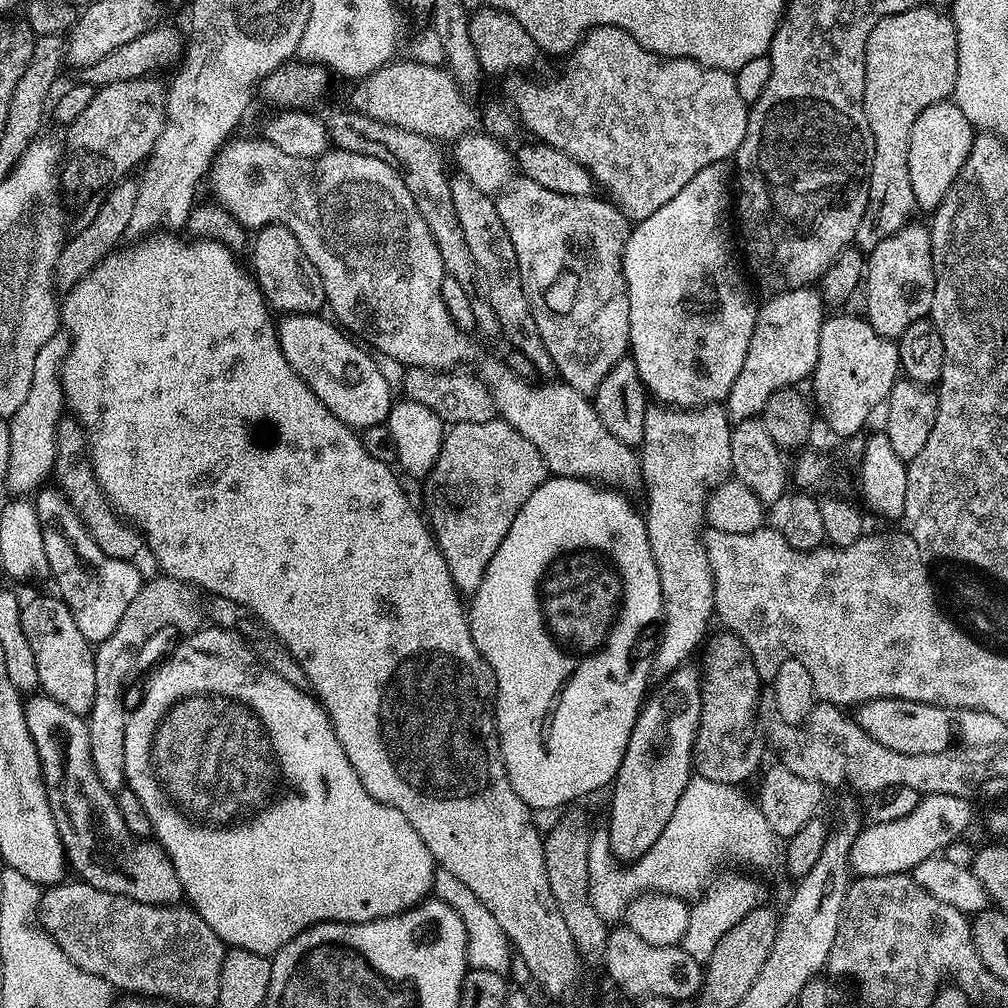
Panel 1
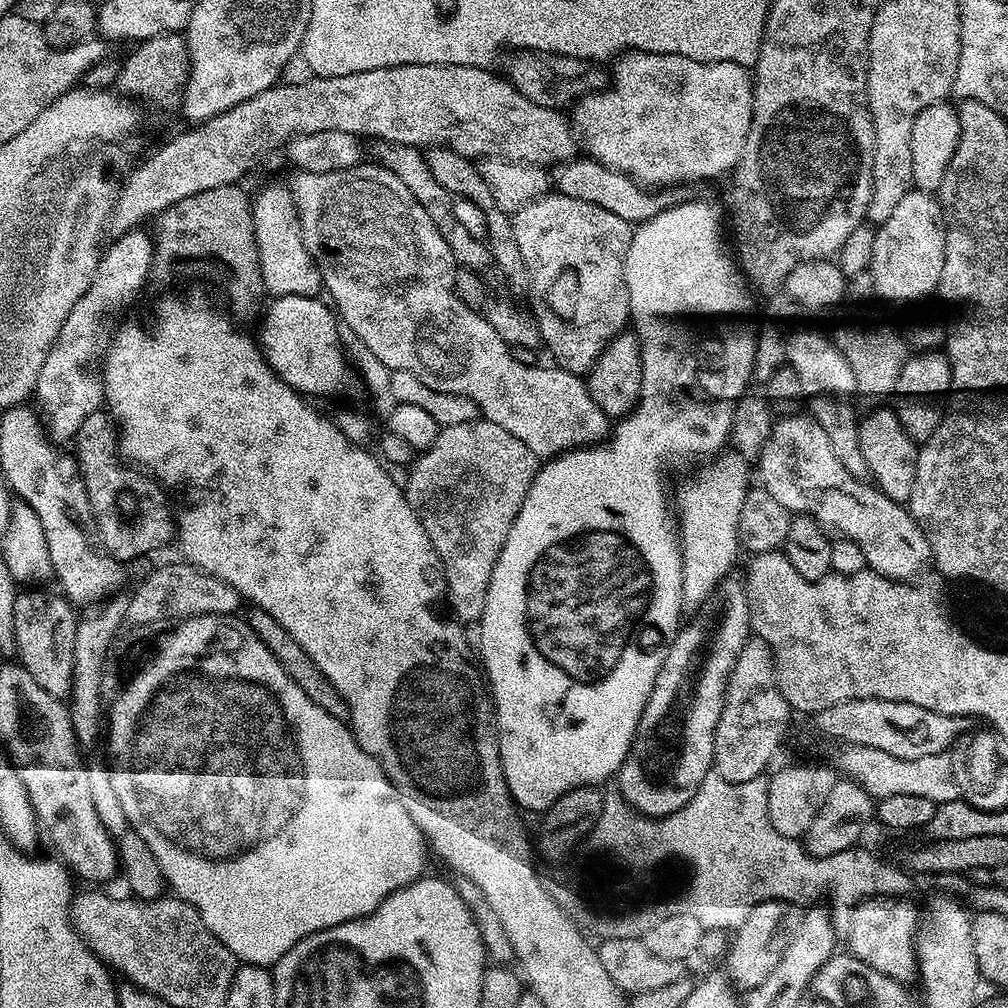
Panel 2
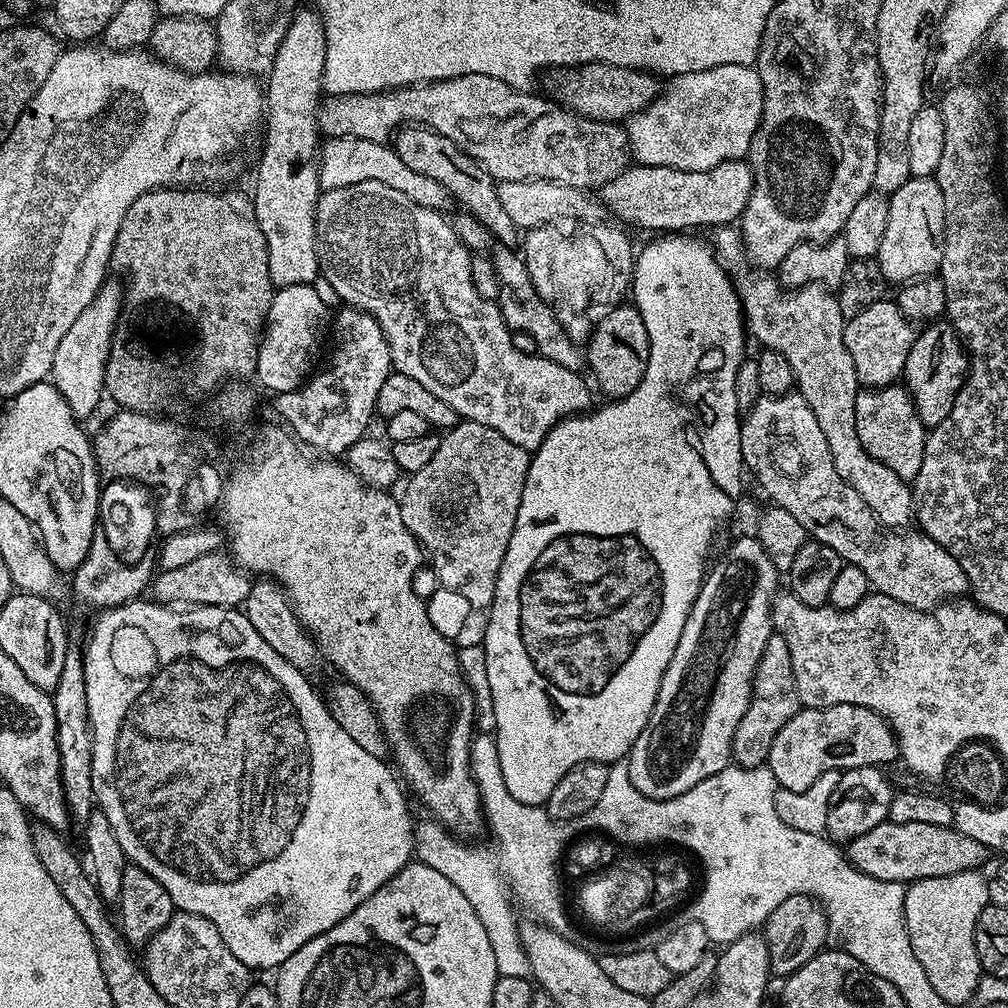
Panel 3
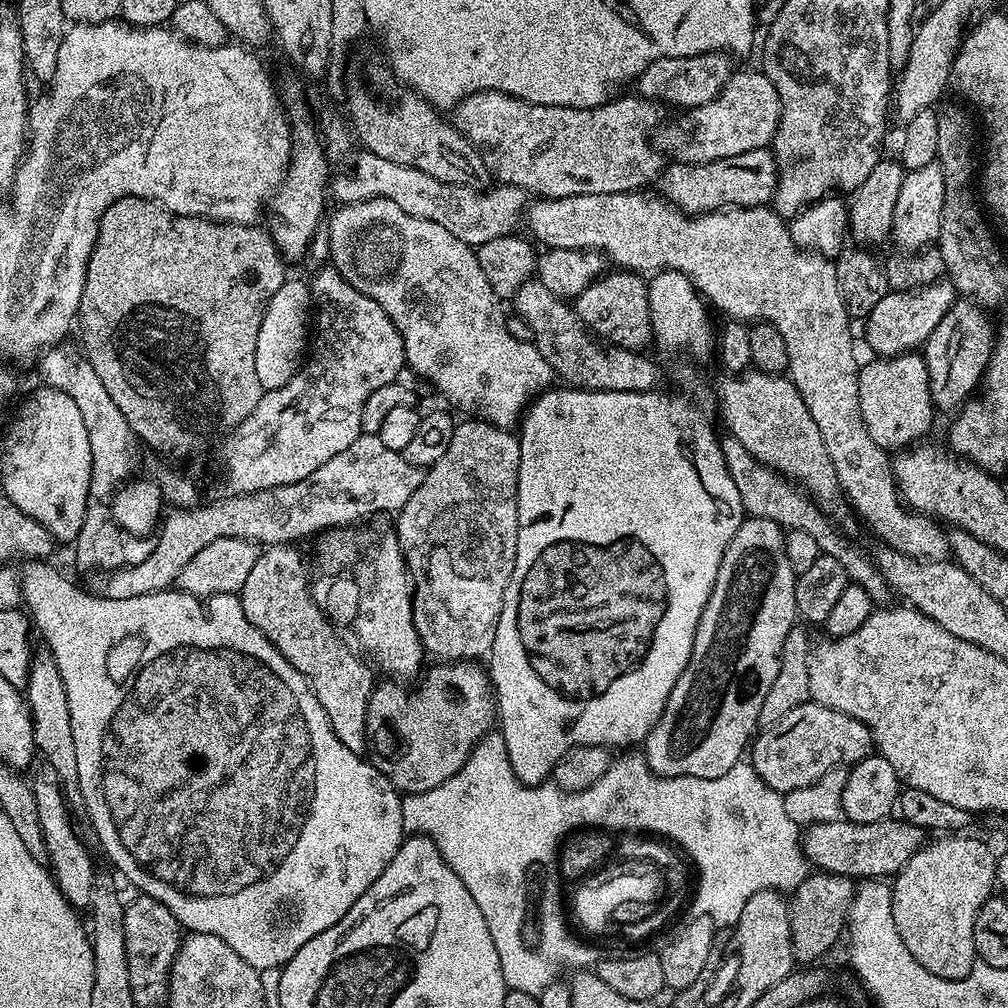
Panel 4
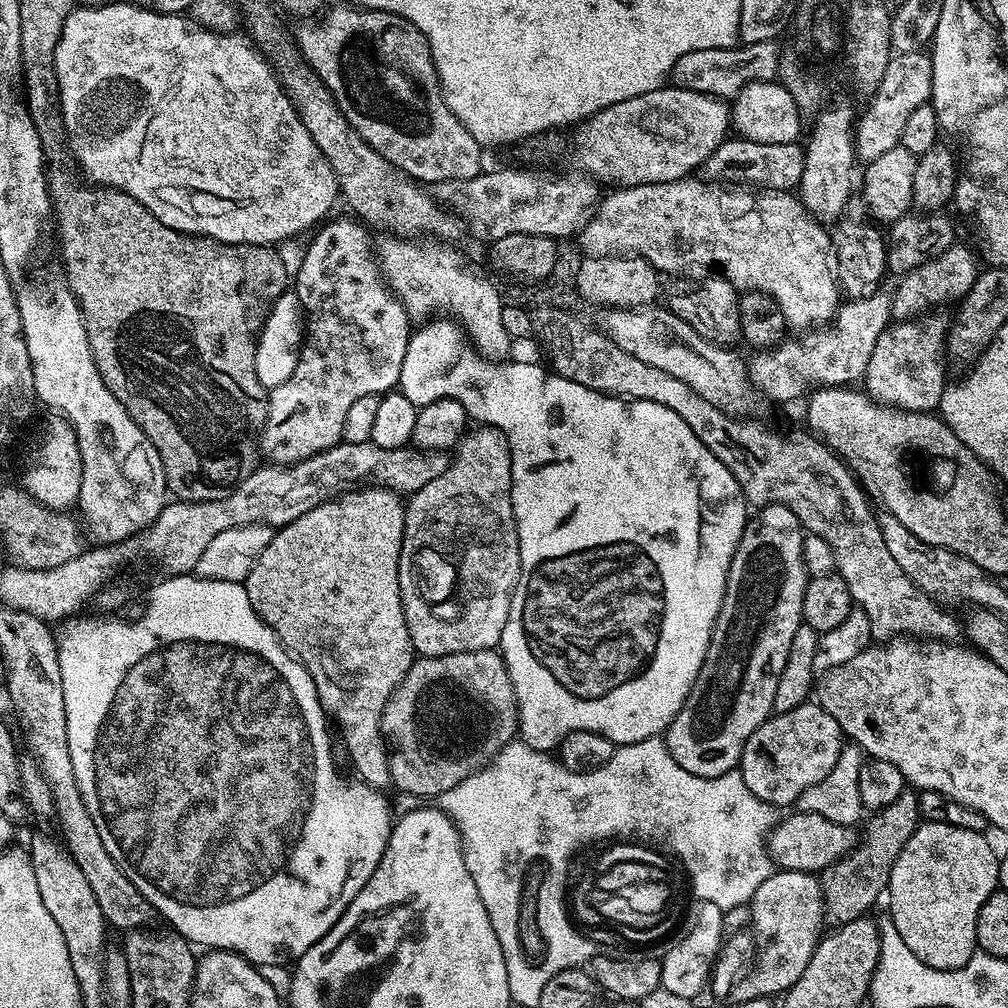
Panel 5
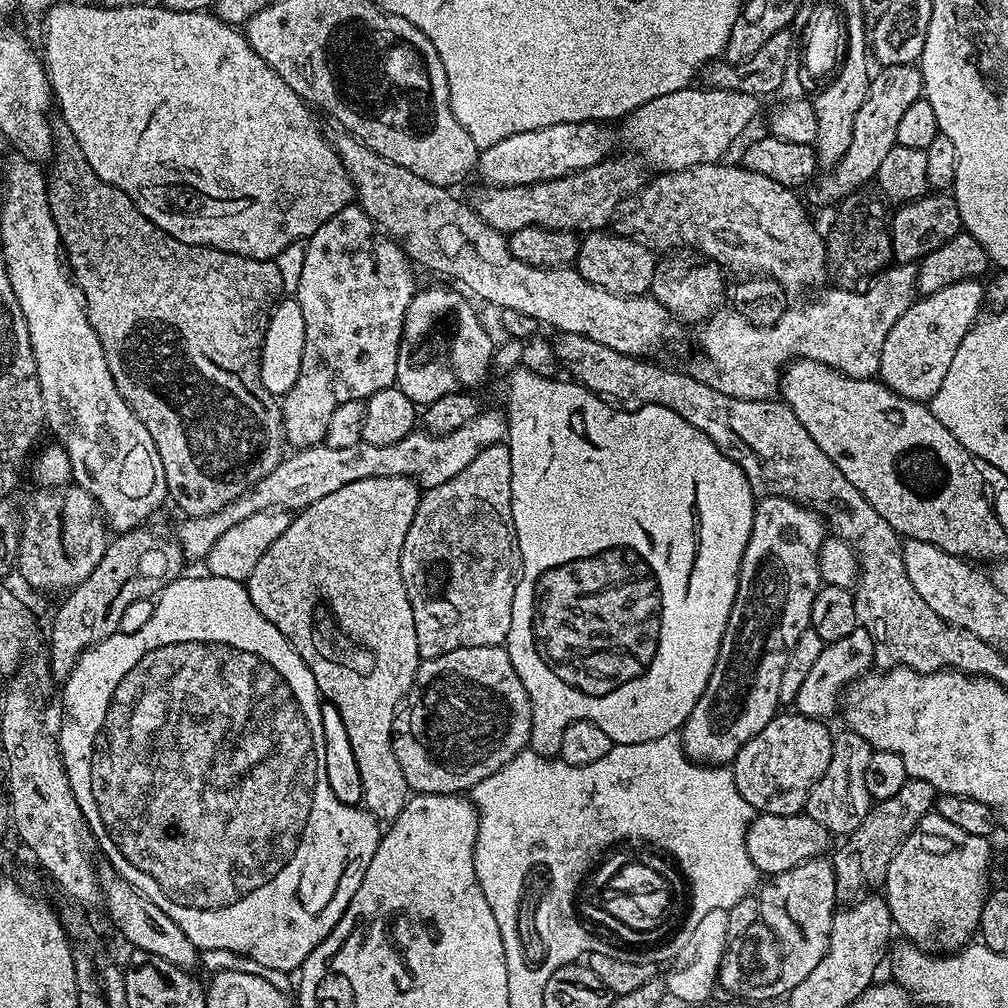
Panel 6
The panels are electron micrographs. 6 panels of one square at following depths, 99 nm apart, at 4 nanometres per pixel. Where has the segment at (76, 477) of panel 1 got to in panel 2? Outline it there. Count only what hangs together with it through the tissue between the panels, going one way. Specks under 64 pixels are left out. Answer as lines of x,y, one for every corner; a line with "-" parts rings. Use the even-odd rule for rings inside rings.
107,411
90,414
90,418
78,426
74,455
76,465
80,467
80,477
86,486
86,494
90,498
90,510
94,514
100,542
113,560
129,562
173,543
177,521
174,519
174,508
172,512
168,505
169,493
151,474
133,470
125,463
118,451
118,425
-
124,492
132,495
132,508
136,511
129,524
120,509

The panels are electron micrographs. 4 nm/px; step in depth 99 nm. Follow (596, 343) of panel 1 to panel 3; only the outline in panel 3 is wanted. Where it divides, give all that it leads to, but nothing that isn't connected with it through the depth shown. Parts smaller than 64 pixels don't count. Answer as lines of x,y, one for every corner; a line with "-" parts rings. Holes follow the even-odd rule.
596,224
589,232
559,232
556,226
541,226
527,229
522,236
524,248
522,255
528,264
528,273
536,287
536,293
552,307
552,313
566,330
571,340
587,341
594,327
593,317
588,317
588,303
591,300
605,300
605,305
615,306
629,295
632,287
632,269
634,267
634,248
628,241
623,227
612,224

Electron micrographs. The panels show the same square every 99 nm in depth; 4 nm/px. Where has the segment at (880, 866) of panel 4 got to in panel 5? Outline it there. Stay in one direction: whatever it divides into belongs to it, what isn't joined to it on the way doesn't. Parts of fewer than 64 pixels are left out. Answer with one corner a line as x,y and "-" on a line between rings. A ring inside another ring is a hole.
799,810
793,811
793,816
788,816
779,821
776,827
772,829
770,837
767,840
770,855
781,869
790,872
811,872
819,874
825,868
830,867
835,860
840,860
847,856
858,844
858,832
855,827
847,824
835,824
830,822
830,818
822,818
822,814
810,814

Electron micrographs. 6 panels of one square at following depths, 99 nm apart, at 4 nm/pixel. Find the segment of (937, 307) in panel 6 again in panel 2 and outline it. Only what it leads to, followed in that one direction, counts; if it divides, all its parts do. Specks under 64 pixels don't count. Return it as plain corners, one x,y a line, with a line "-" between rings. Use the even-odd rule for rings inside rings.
891,407
880,408
858,424
858,442
862,450
862,458
866,458
868,476
871,483
886,498
896,504
907,505
910,494
914,490
914,474
916,473
917,441
906,434
906,430
896,417

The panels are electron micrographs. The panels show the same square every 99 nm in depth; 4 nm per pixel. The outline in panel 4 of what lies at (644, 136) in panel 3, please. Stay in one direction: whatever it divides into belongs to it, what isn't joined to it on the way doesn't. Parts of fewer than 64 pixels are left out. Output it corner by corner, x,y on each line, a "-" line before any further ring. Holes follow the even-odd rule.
736,70
733,71
726,86
714,99
697,108
687,109
685,116
688,117
681,122
680,128
678,125
672,124
669,128
661,127
655,133
654,140
661,153
673,152
676,155
673,157
677,161
686,164
705,164
706,162
714,162
718,158
734,158
738,154
746,154
750,150
768,148
771,145
780,121
778,90
774,86
774,82
770,82
770,78
764,76
763,71
740,72
740,70

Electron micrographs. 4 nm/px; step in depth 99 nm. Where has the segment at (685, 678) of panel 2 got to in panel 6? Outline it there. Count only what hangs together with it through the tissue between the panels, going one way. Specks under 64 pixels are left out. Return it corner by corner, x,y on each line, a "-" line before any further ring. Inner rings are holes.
766,496
757,499
754,522
750,530
750,542
746,542
746,550
742,554
738,594
734,598
734,606
730,610
730,618
726,622
726,634
722,634
722,646
718,650
718,658
714,662
710,682
706,682
706,690
702,694
702,698
698,698
694,710
690,710
690,718
686,718
682,729
684,753
690,759
709,766
731,765
732,761
736,759
738,750
742,750
742,746
746,746
746,742
750,742
750,738
754,738
754,734
758,734
758,730
762,730
762,726
769,724
778,715
778,709
781,707
778,689
782,686
782,670
786,670
786,658
790,658
790,650
794,650
794,642
798,642
801,634
809,628
812,603
822,586
820,571
818,570
818,554
822,550
825,535
826,525
823,519
817,516
811,508
806,508
803,504
796,504
793,500
787,500
781,496

